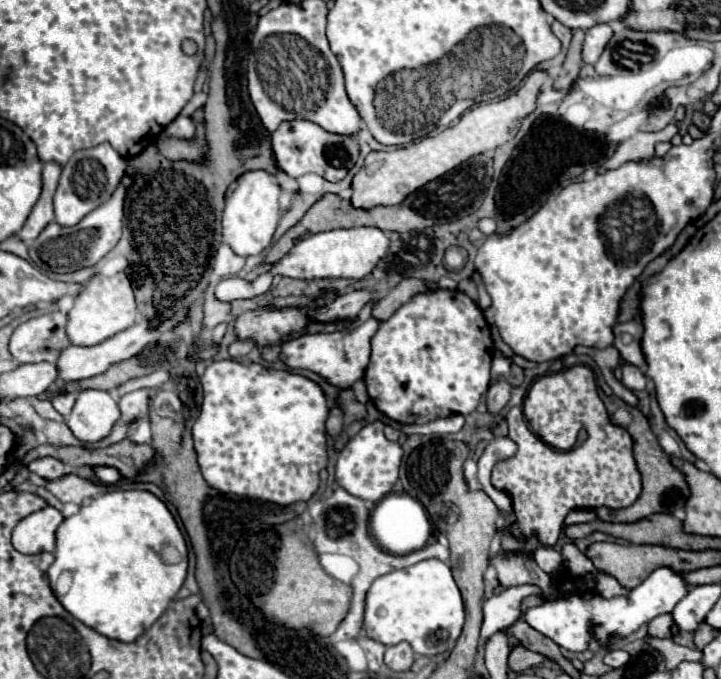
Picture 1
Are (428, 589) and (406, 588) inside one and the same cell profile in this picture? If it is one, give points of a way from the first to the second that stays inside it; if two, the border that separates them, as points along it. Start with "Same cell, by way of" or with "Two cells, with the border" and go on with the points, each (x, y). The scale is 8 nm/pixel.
Same cell, by way of (417, 586)

